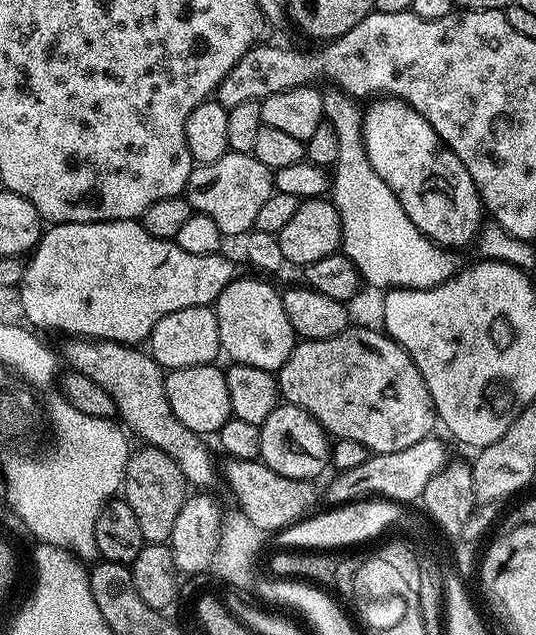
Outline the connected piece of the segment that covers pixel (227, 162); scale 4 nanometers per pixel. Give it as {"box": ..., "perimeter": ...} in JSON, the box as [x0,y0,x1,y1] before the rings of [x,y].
{"box":[186,151,274,237],"perimeter":[[[228,151],[218,161],[193,166],[186,198],[193,212],[211,217],[225,237],[239,237],[253,230],[268,198],[274,192],[274,175],[256,156]]]}

